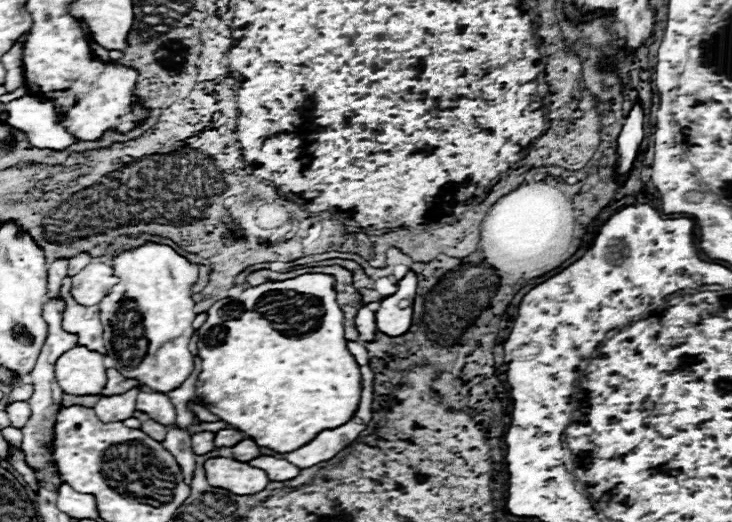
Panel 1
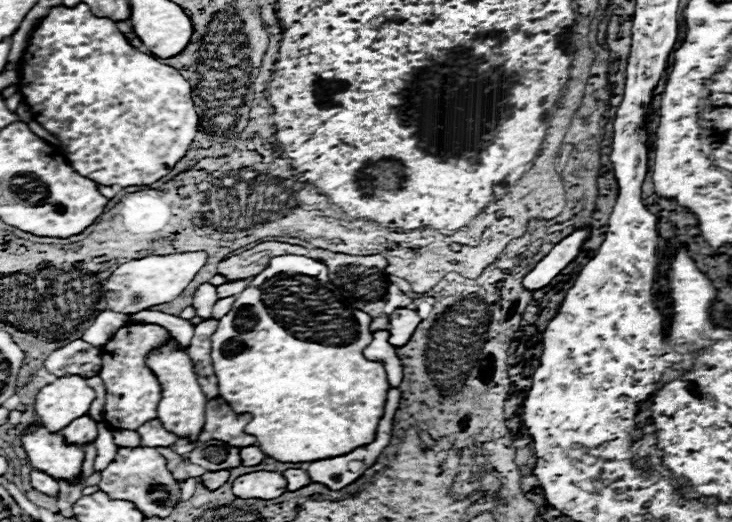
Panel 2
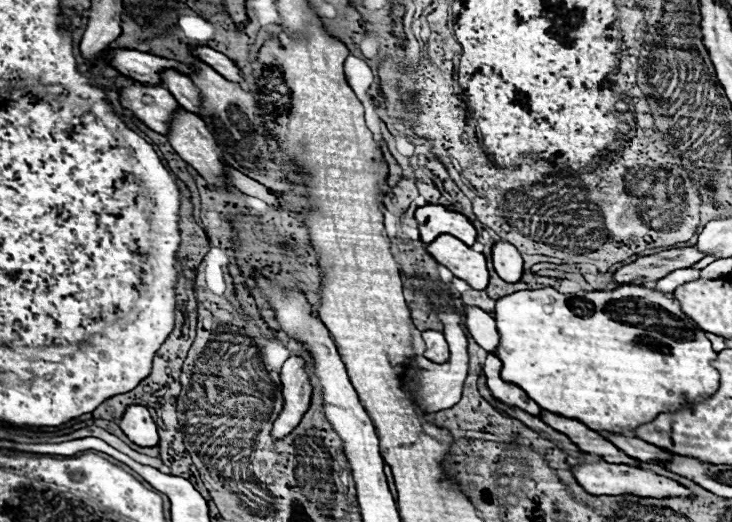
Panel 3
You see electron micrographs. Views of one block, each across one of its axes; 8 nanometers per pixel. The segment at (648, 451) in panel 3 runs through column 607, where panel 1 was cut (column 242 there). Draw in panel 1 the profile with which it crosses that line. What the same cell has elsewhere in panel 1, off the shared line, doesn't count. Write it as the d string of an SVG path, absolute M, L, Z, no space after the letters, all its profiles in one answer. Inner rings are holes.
M224 428L224 430L216 432L216 446L218 448L222 448L222 446L234 446L240 440L244 440L244 432L240 432L236 428Z

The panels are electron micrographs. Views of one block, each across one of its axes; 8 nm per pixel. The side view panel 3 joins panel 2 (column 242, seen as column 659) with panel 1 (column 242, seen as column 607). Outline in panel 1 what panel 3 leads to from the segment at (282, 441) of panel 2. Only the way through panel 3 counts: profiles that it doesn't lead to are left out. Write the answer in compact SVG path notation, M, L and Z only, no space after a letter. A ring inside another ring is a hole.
M302 274L292 280L284 282L266 282L254 288L244 290L238 298L222 298L216 304L208 308L206 322L198 328L198 356L202 360L202 372L196 380L196 400L202 402L212 414L216 414L220 420L230 424L236 430L242 430L246 436L254 438L258 446L270 448L274 452L292 452L312 440L316 432L322 432L324 428L336 428L344 422L348 422L358 404L360 404L360 370L356 362L352 360L352 354L346 348L344 338L344 316L340 306L336 304L336 292L334 292L334 278L326 274Z

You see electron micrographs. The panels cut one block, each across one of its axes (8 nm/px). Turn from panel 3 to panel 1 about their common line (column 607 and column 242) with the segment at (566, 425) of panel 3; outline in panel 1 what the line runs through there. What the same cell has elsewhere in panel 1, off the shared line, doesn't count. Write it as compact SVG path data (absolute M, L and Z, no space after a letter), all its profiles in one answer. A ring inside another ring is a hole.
M248 438L248 440L240 440L240 444L232 446L232 448L230 448L230 454L232 454L232 458L236 458L236 460L248 462L248 458L252 460L252 458L260 456L260 448Z

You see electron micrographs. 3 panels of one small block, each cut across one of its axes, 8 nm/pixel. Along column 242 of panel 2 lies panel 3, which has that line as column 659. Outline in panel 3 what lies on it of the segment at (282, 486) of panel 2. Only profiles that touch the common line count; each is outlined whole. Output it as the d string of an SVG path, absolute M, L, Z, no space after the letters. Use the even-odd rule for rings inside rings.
M596 460L592 464L588 462L580 462L576 468L572 468L578 484L594 494L594 496L606 496L606 494L612 494L612 496L622 496L622 494L634 494L634 496L682 496L682 498L690 498L694 496L692 490L688 490L686 486L678 484L676 480L670 480L666 476L660 476L660 474L654 474L650 470L644 470L644 468L636 468L636 466L628 466L628 464L610 464L606 460Z

